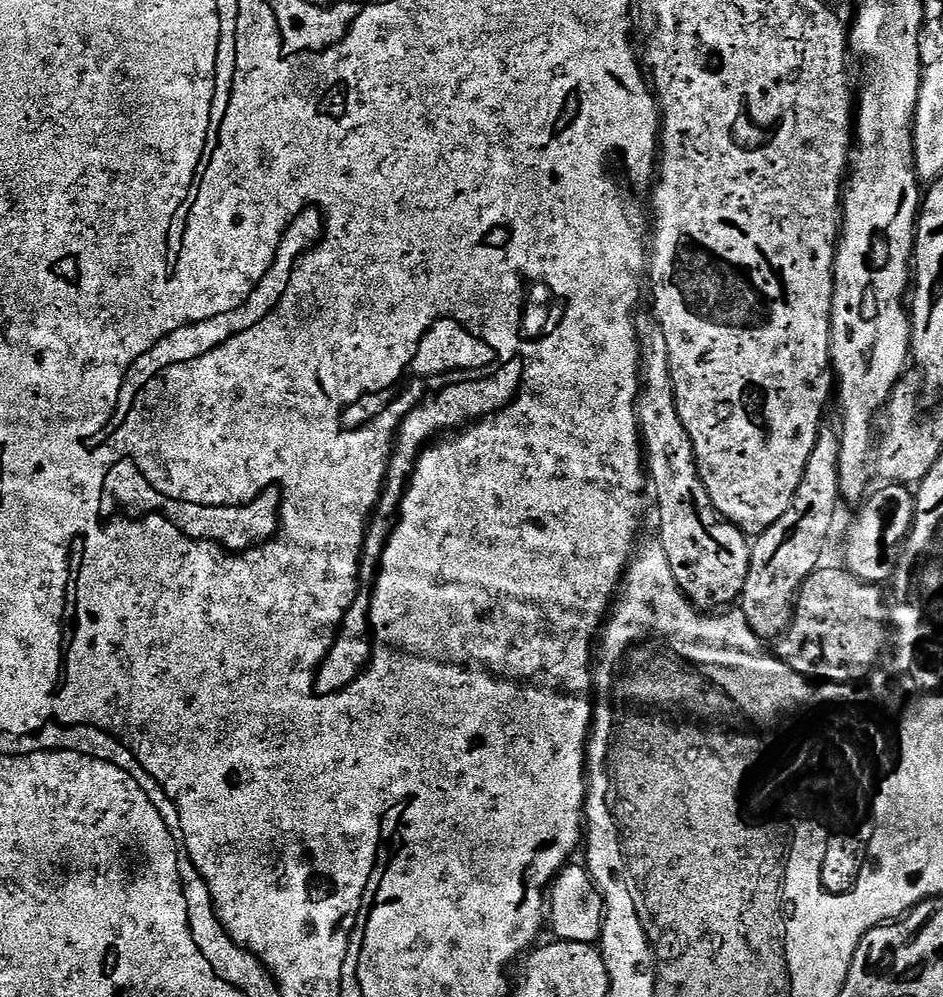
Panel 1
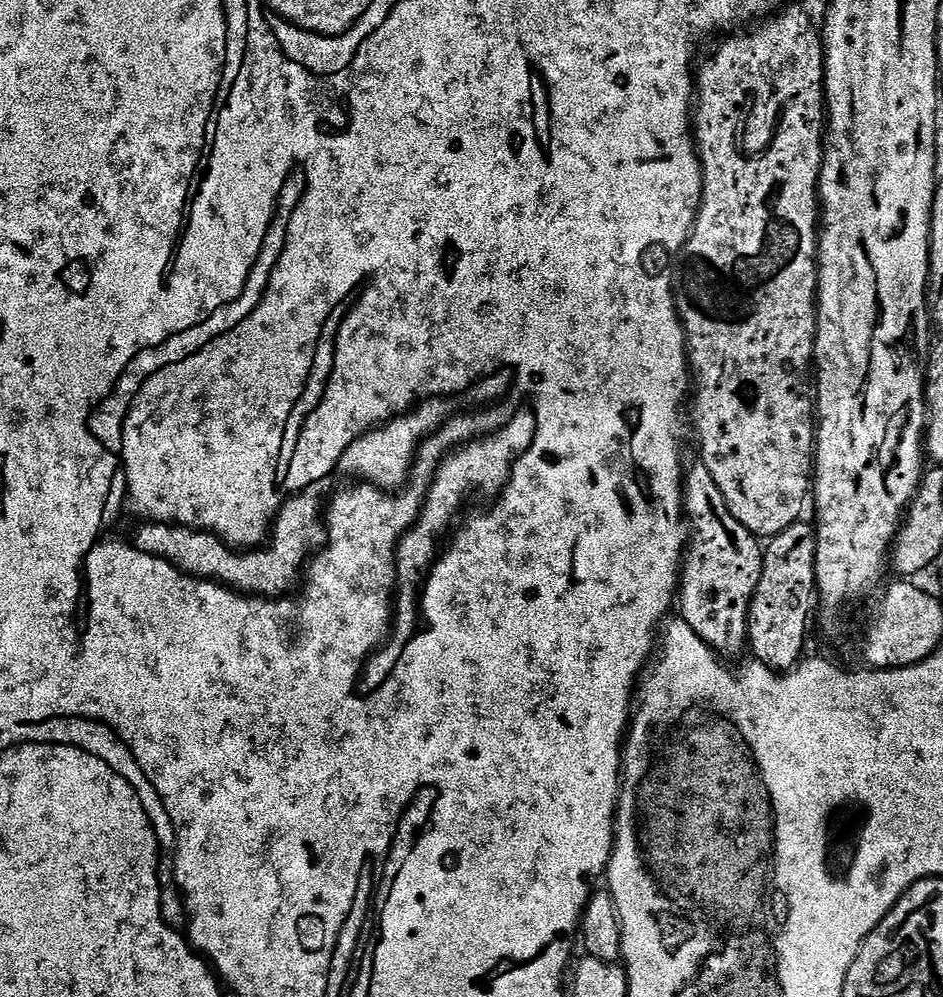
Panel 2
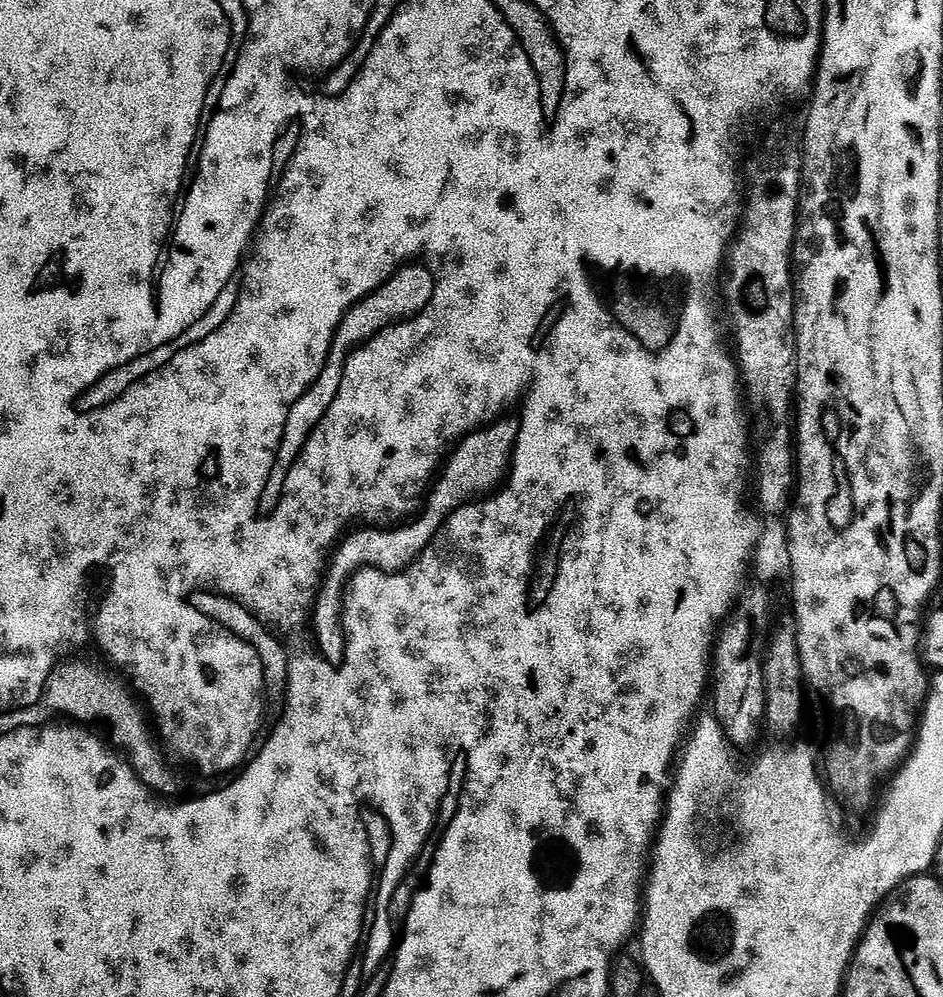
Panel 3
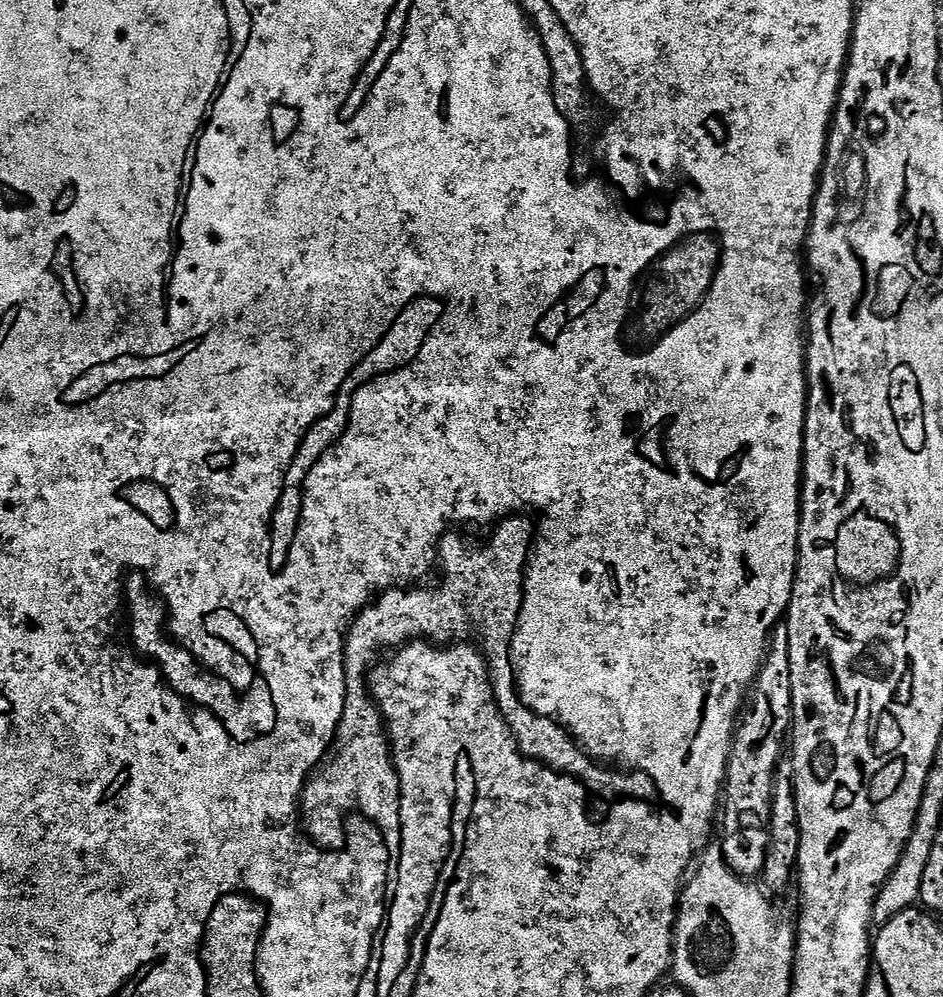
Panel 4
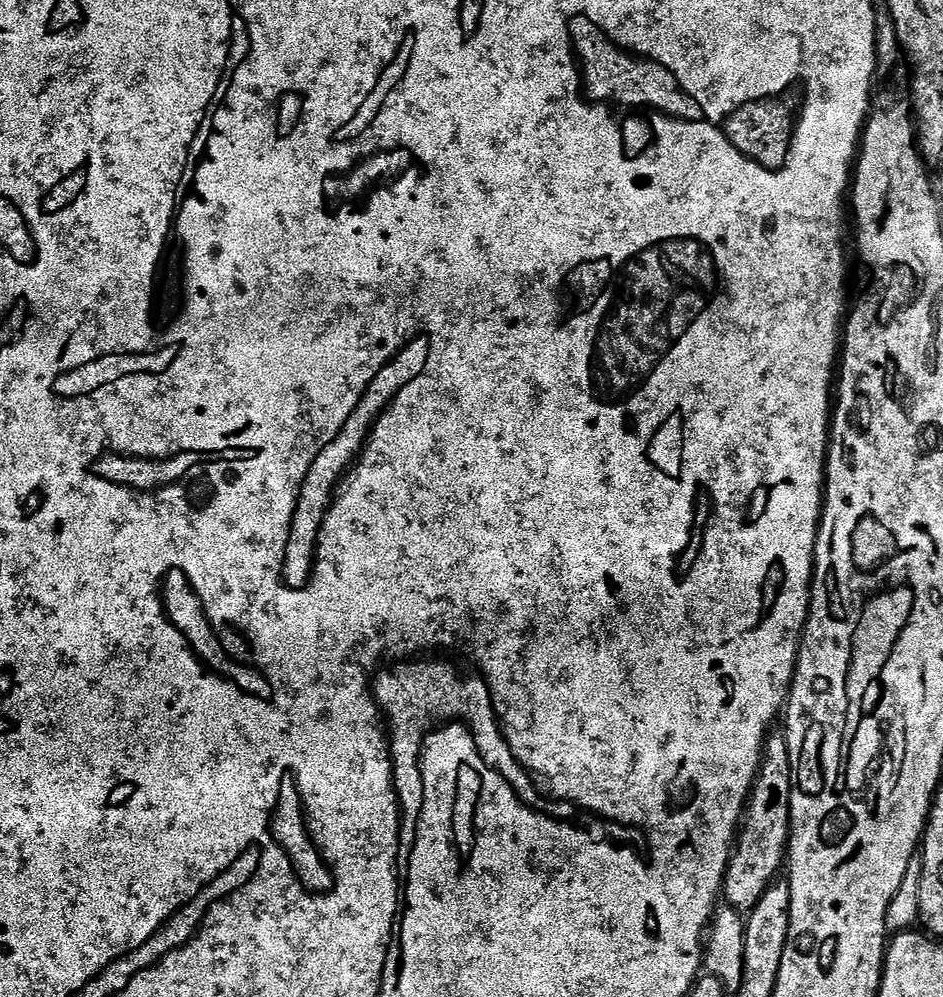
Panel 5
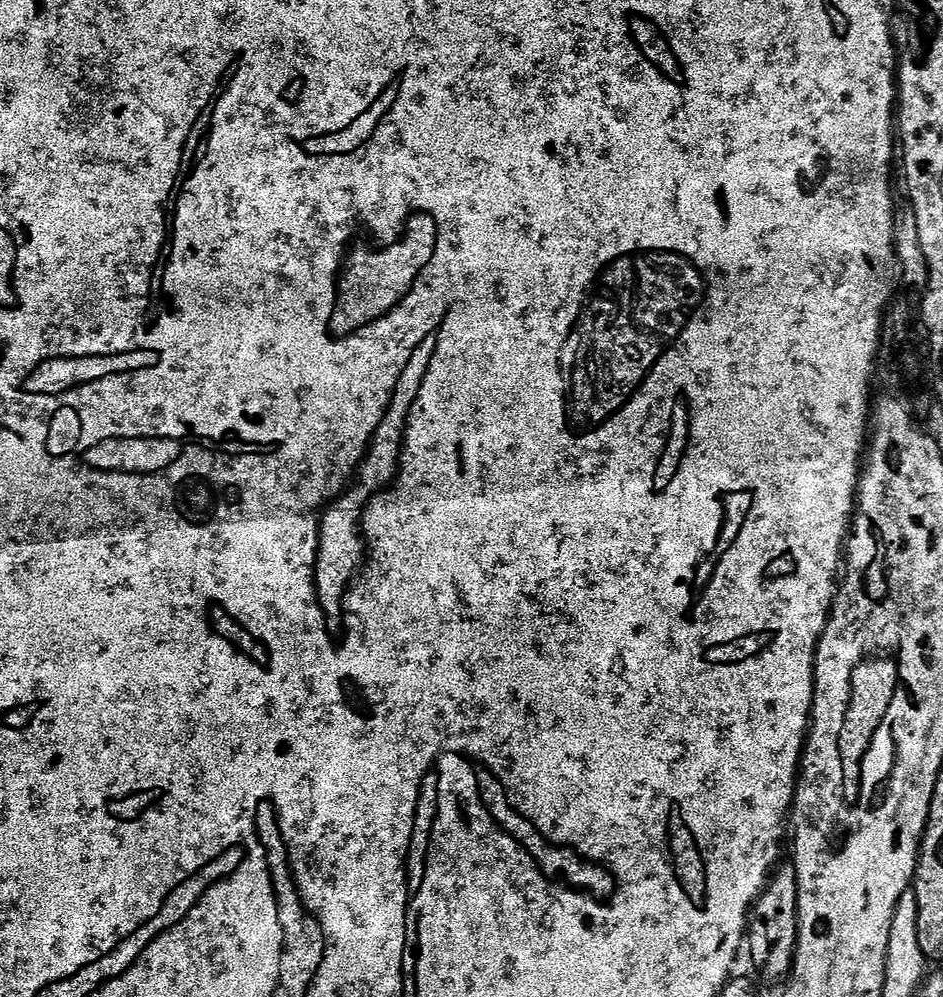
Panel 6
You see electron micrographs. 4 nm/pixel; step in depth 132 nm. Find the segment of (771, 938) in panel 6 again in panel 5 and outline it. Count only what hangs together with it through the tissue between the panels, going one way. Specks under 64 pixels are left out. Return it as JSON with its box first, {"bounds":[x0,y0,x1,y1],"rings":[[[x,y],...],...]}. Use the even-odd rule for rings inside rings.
{"bounds":[723,735,792,914],"rings":[[[769,735],[764,745],[760,770],[756,773],[756,783],[752,785],[752,794],[748,797],[742,817],[742,827],[739,829],[732,857],[728,859],[728,872],[724,875],[723,899],[741,914],[755,907],[785,867],[788,837],[792,827],[791,793],[792,771],[787,735]]]}

